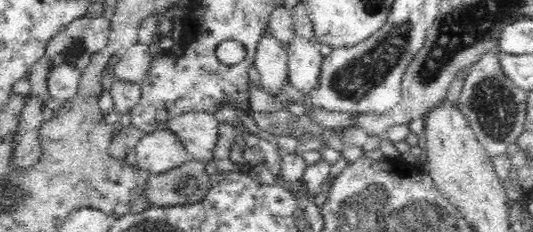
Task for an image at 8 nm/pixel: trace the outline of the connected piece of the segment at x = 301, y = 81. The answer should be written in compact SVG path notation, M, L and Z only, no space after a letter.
M297 37L287 49L289 54L289 81L302 95L315 95L321 89L324 56L319 52L319 42L311 43Z

